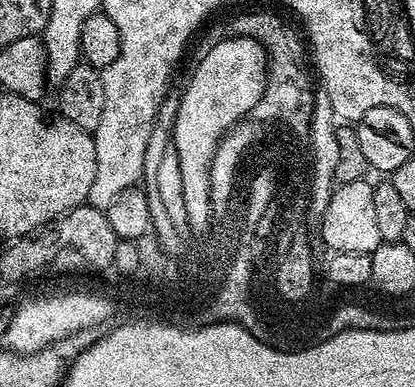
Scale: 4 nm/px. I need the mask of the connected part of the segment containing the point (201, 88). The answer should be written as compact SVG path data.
M227 37L225 42L217 44L217 49L213 49L209 57L205 57L201 69L197 69L193 89L185 93L185 105L181 105L181 117L177 117L177 133L171 139L175 155L179 155L190 230L208 230L213 216L211 163L215 159L215 151L226 133L259 103L264 87L263 55L261 49L257 49L255 38Z

